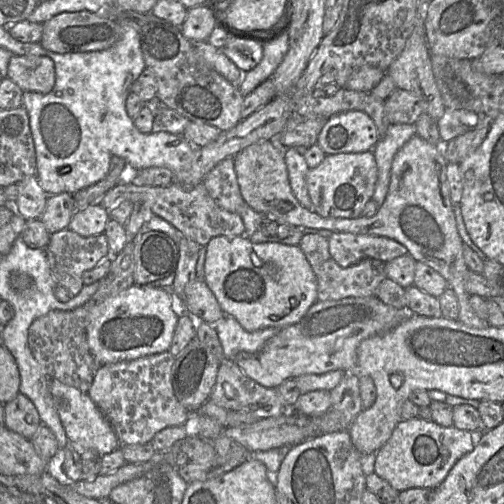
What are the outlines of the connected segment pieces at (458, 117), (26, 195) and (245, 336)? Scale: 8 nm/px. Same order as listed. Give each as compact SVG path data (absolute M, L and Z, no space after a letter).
M446 108L443 116L437 121L442 145L470 130L490 127L492 121L483 113Z
M37 175L27 176L16 184L19 194L13 205L14 210L25 220L40 219L48 194L40 186Z
M224 315L214 324L225 358L233 359L239 352L254 353L260 351L264 345L282 329L270 327L254 332L248 332L233 317Z

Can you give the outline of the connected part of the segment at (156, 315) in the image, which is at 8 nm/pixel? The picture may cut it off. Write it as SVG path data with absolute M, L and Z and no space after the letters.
M134 284L92 309L88 345L101 365L169 352L178 319L176 299L169 289Z

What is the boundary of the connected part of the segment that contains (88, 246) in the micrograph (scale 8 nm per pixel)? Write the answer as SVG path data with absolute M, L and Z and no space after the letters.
M69 228L52 234L45 249L48 264L56 282L73 296L76 296L84 286L84 272L95 268L106 257L113 256L110 254L105 233L84 237Z

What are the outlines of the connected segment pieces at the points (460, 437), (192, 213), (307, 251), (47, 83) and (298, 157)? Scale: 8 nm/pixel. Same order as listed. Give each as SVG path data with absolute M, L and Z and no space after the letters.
M415 417L401 420L388 441L376 452L374 473L398 492L410 488L435 489L455 463L478 444L479 431L443 427L432 420Z
M119 182L103 196L99 204L110 210L118 202L124 200L129 200L133 203L138 201L144 202L151 208L154 215L168 221L184 237L197 242L200 246L207 246L211 239L217 236L236 237L242 236L245 232L241 216L218 206L209 195L203 182L193 188L184 188L179 183L172 183L167 187L161 187Z
M305 234L298 246L303 251L316 275L318 301L375 296L377 287L387 278L385 263L377 259L364 259L352 266L341 267L329 252L328 239L319 234Z
M13 55L8 63L7 78L15 82L23 92L49 93L55 85L55 66L47 56Z
M288 148L285 152L284 160L294 196L304 208L314 211L306 184L306 176L309 172L309 167L304 156L297 149Z

